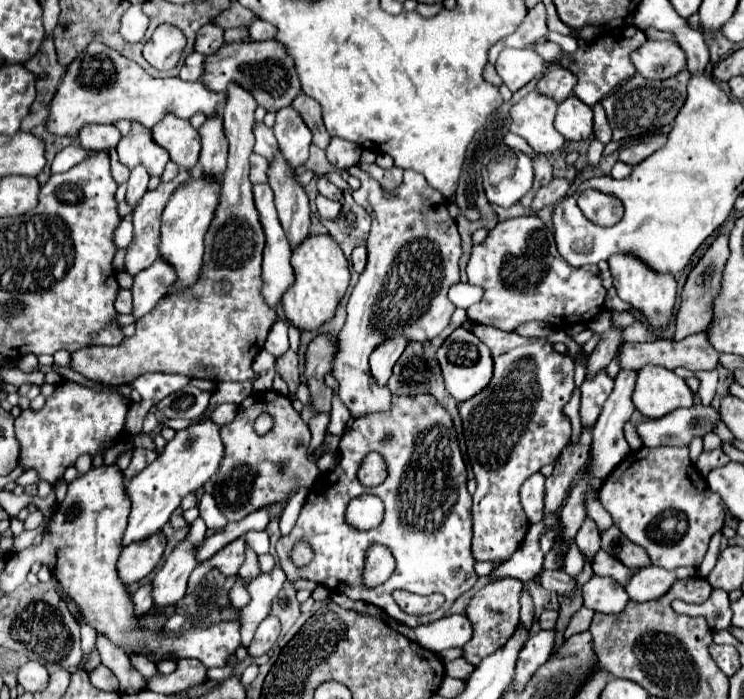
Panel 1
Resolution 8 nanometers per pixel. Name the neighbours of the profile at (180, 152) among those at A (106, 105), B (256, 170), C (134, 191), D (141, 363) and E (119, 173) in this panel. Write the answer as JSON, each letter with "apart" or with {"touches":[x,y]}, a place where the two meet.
{"A":{"touches":[172,113]},"B":"apart","C":"apart","D":{"touches":[200,148]},"E":"apart"}

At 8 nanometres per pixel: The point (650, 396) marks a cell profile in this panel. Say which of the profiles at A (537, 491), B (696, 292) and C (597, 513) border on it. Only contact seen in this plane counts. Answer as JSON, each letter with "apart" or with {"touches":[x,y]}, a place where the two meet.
{"A":"apart","B":"apart","C":"apart"}

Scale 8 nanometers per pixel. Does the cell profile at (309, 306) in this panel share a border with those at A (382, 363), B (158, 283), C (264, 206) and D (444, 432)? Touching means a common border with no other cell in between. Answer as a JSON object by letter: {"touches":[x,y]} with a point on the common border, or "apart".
{"A":"apart","B":"apart","C":{"touches":[293,275]},"D":"apart"}

